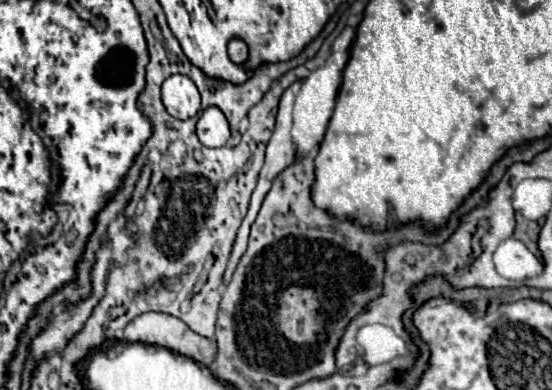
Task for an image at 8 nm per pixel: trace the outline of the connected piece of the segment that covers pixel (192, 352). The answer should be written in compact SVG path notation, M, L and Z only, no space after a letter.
M146 312L138 318L134 318L126 328L124 328L124 340L126 342L142 342L142 344L156 344L162 348L168 348L172 352L178 352L182 356L188 356L204 366L210 366L216 358L216 342L208 340L200 334L196 334L194 330L190 330L180 318L174 318L170 314L162 314L162 312Z

